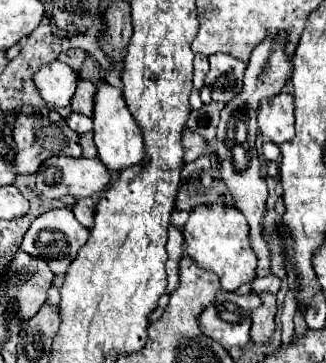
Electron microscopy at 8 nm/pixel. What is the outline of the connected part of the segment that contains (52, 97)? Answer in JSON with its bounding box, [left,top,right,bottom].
[35,61,79,107]

